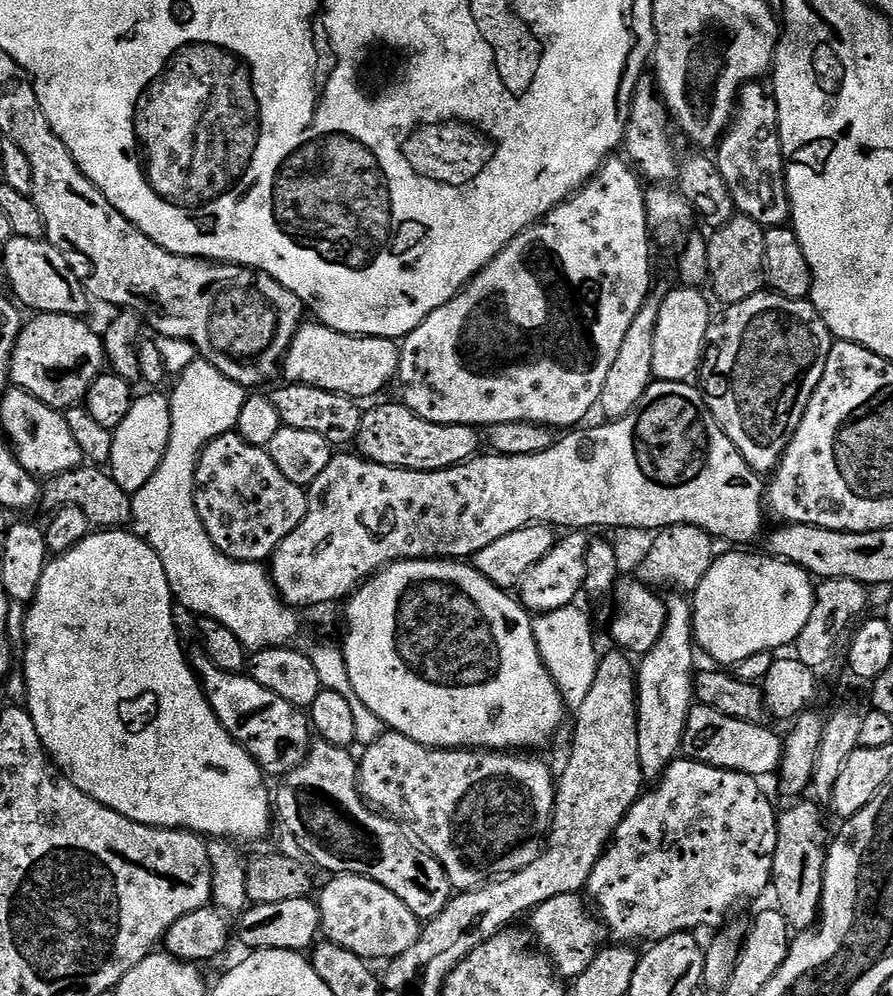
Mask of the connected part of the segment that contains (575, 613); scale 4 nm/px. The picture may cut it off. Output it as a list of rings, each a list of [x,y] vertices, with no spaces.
[[[573,606],[537,615],[532,621],[532,629],[540,657],[563,694],[565,705],[572,710],[580,708],[582,702],[586,702],[586,694],[590,694],[590,686],[594,686],[598,663],[591,618],[580,606]]]

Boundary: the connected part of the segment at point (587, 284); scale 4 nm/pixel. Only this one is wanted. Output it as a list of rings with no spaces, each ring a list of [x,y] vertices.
[[[609,158],[598,169],[596,175],[580,189],[548,213],[539,224],[527,228],[518,238],[514,238],[476,277],[466,285],[459,294],[446,306],[438,306],[434,314],[430,314],[414,329],[410,335],[403,337],[400,354],[400,370],[398,384],[404,387],[403,403],[408,405],[418,418],[435,424],[471,424],[473,426],[491,426],[506,422],[534,422],[553,430],[572,430],[583,425],[584,420],[600,403],[602,386],[606,386],[606,374],[610,374],[610,366],[618,358],[618,350],[622,350],[622,342],[626,342],[626,330],[634,318],[638,318],[638,310],[650,298],[648,292],[652,288],[652,240],[653,233],[648,223],[648,197],[646,184],[634,171],[627,159]]]

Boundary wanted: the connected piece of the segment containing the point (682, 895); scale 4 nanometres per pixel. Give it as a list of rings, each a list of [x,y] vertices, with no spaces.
[[[677,758],[672,761],[670,767],[666,769],[658,783],[653,787],[657,788],[653,792],[645,791],[637,800],[635,806],[624,815],[618,830],[612,836],[611,844],[604,849],[604,852],[598,858],[598,862],[594,866],[586,885],[587,895],[590,900],[590,895],[592,895],[593,901],[591,900],[591,903],[602,921],[607,935],[616,939],[613,941],[624,946],[632,946],[637,943],[635,940],[655,942],[670,938],[679,932],[695,933],[696,928],[716,930],[725,923],[724,915],[731,908],[738,907],[743,900],[752,900],[755,896],[762,895],[764,891],[769,891],[772,883],[772,856],[776,853],[776,847],[778,846],[778,826],[776,825],[778,812],[777,809],[772,809],[772,804],[768,801],[767,794],[760,789],[760,784],[761,781],[757,777],[747,776],[734,770],[722,770],[697,760]]]

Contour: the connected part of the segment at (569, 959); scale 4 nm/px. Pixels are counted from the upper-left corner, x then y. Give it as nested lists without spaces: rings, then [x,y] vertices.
[[[575,892],[558,894],[558,898],[550,898],[542,902],[530,913],[532,919],[530,932],[539,951],[552,961],[557,973],[564,978],[580,976],[582,970],[586,970],[586,966],[594,962],[602,947],[600,939],[605,939],[606,936],[601,921],[594,915],[593,909],[589,907],[586,900],[584,905],[583,899],[585,900],[583,895]]]

